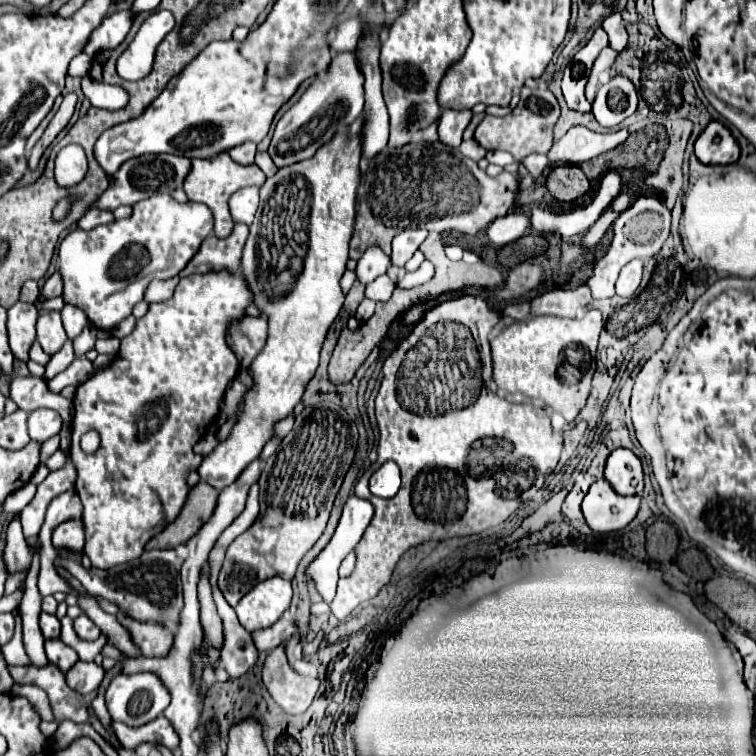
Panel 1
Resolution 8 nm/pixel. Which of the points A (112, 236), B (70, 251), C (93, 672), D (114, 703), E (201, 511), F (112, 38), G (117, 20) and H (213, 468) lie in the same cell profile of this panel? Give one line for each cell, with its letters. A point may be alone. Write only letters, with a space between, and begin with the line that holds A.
A B
C
D
E
F G
H

